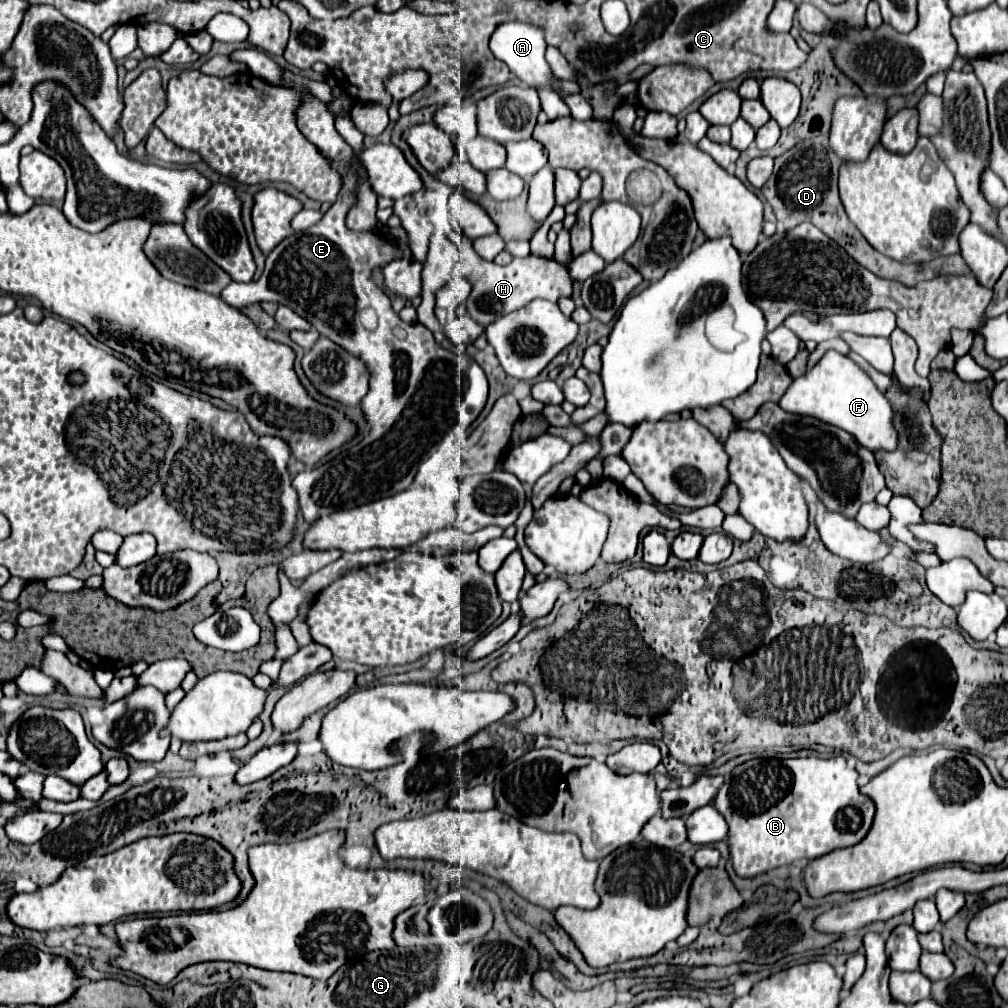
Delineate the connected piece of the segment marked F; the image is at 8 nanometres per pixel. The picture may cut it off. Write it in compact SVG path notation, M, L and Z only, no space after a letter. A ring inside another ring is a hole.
M827 350L813 368L795 378L777 404L789 414L813 416L821 422L843 428L869 450L891 450L897 444L891 404L869 378L869 374L865 374L853 360L835 350Z

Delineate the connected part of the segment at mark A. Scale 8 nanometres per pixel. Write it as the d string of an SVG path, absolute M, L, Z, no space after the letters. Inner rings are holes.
M507 22L503 26L499 26L495 30L495 34L491 36L491 52L503 60L509 70L513 74L517 74L519 80L527 82L529 86L549 86L551 88L551 70L547 68L547 60L545 60L545 38L543 38L543 30L523 24L523 22Z

